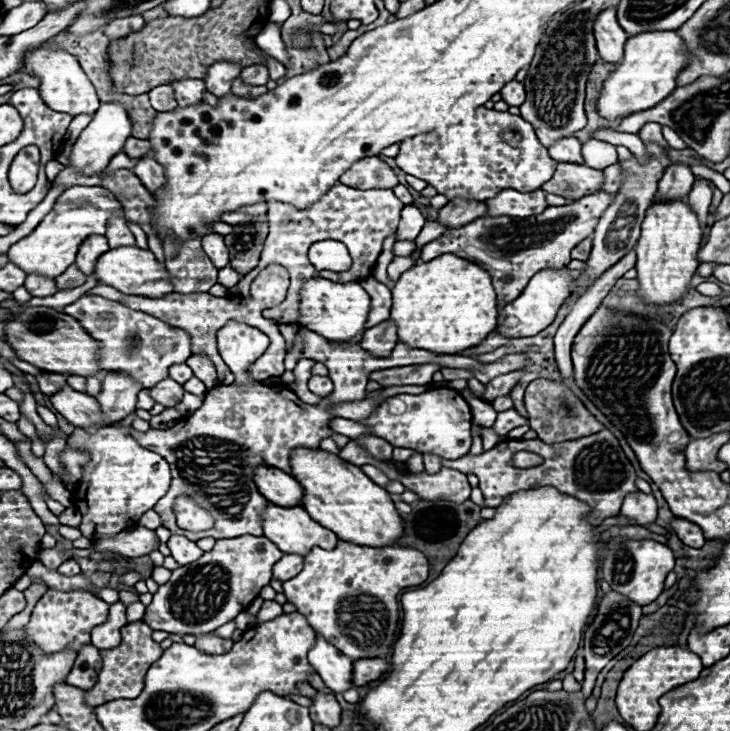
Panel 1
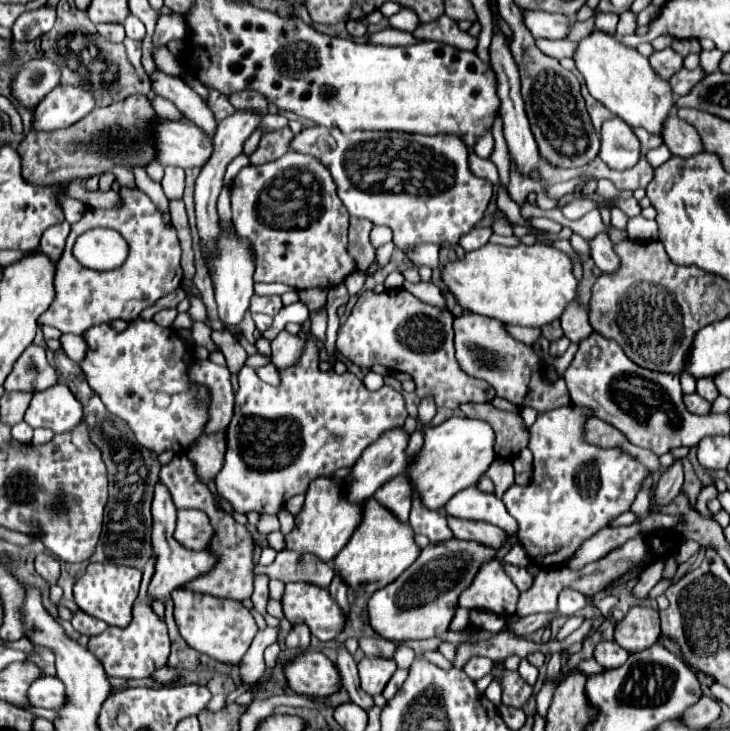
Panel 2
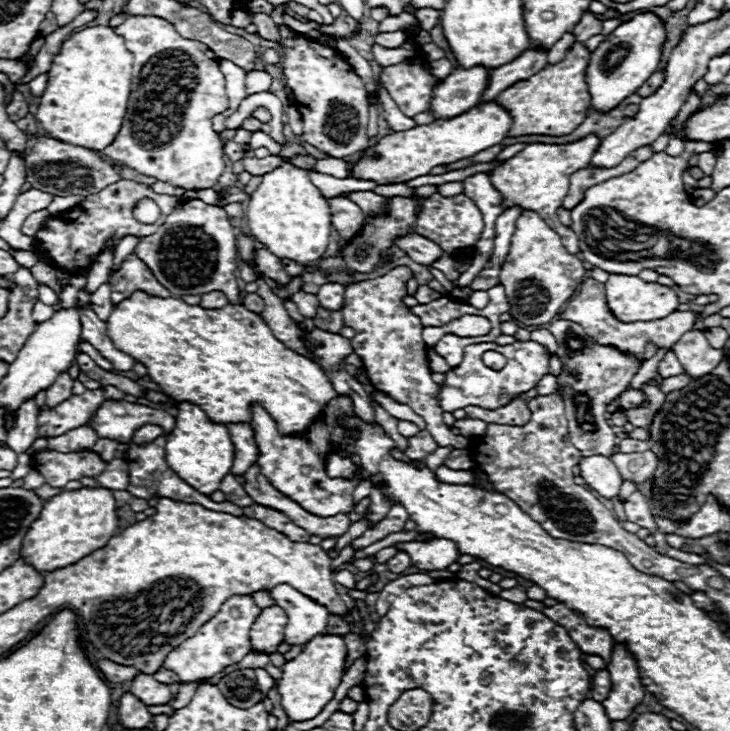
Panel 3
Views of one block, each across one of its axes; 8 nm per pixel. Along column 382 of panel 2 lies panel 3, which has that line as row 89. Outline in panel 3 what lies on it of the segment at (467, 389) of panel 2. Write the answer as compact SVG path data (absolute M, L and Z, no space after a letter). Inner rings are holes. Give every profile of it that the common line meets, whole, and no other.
M278 26L278 30L282 36L278 42L278 46L282 46L282 74L286 86L294 94L296 108L302 114L304 140L334 158L364 150L370 142L366 134L370 100L360 76L336 48L292 34L286 26Z

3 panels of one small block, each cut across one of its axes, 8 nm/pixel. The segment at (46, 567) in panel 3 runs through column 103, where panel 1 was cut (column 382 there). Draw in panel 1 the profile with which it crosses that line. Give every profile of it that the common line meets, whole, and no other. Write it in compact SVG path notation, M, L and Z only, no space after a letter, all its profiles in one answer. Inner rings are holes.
M298 448L292 454L294 478L304 488L302 506L308 514L332 530L340 540L358 546L396 546L402 536L402 518L394 508L390 494L374 484L358 466L342 462L338 456L322 450Z

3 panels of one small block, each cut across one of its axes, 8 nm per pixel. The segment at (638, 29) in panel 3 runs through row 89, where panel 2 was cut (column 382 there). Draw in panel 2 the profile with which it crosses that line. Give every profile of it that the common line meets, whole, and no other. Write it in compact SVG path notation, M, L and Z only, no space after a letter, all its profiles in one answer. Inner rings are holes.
M448 540L428 544L398 580L374 592L368 600L368 620L372 630L390 642L424 640L444 634L458 608L458 594L470 586L478 566L492 558L504 556L494 554L494 550L486 550L486 546L478 546L476 542Z

